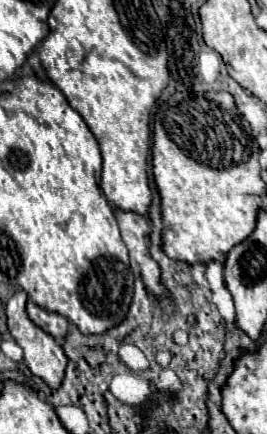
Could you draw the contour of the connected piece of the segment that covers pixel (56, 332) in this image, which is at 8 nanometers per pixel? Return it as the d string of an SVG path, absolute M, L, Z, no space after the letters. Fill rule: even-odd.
M28 301L28 315L40 329L44 329L54 339L66 337L66 333L68 333L68 319L66 317L62 317L58 313L50 313L50 311L34 305L32 301Z

